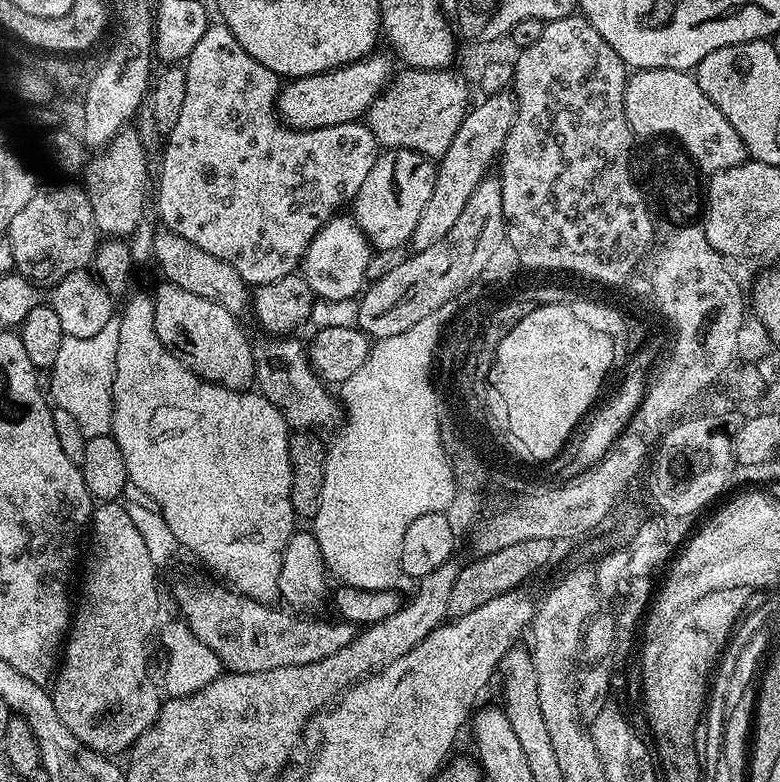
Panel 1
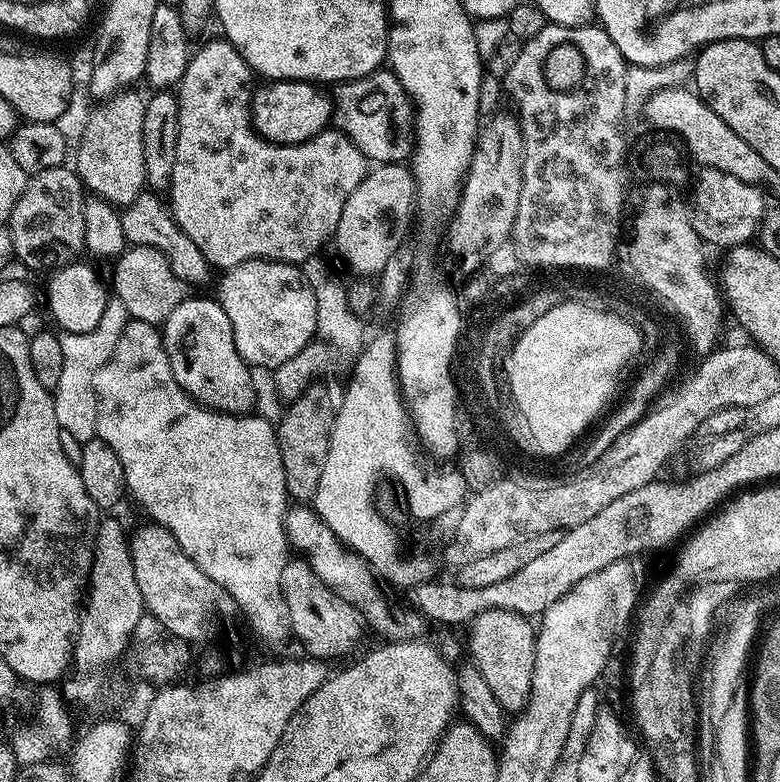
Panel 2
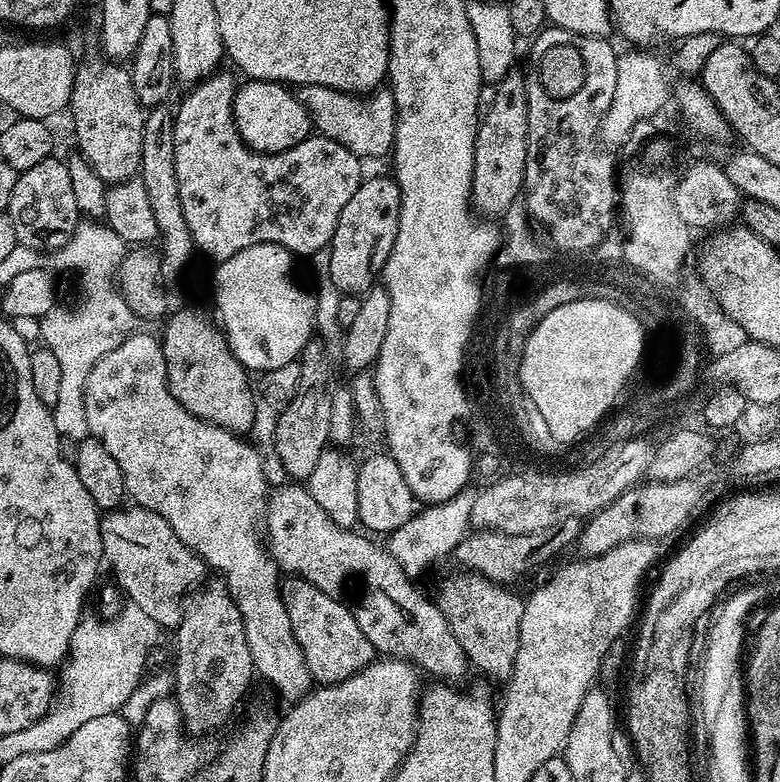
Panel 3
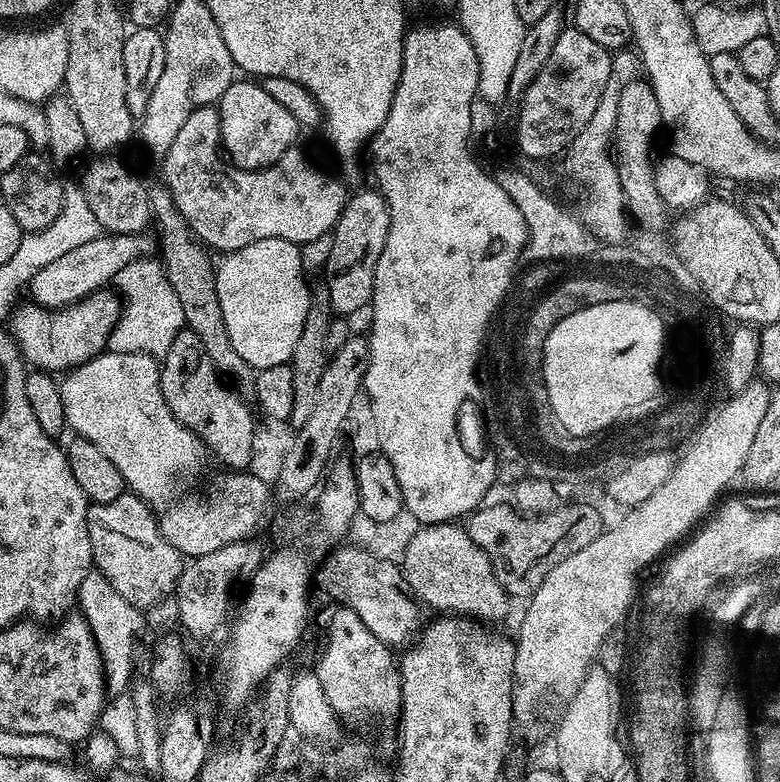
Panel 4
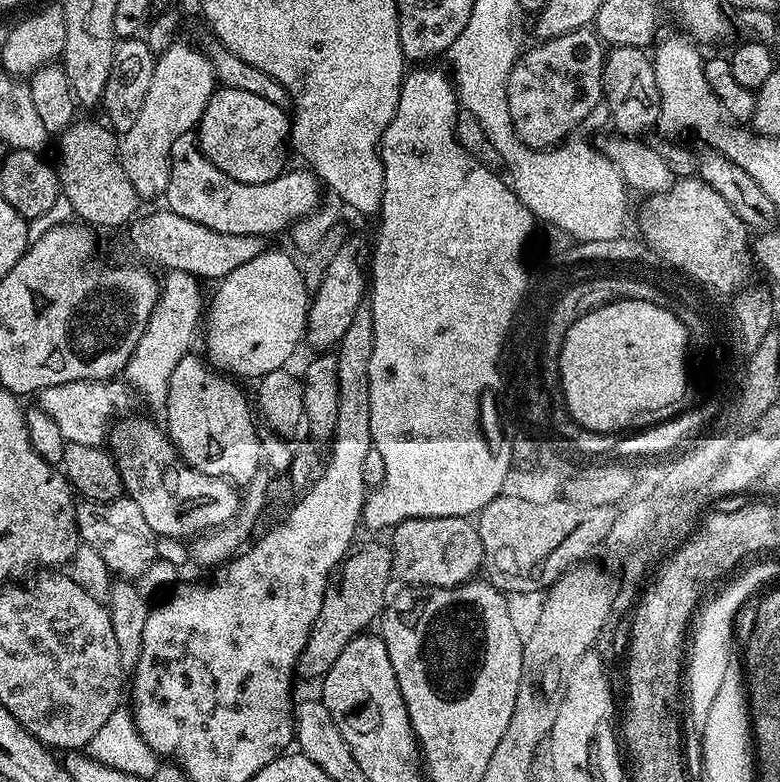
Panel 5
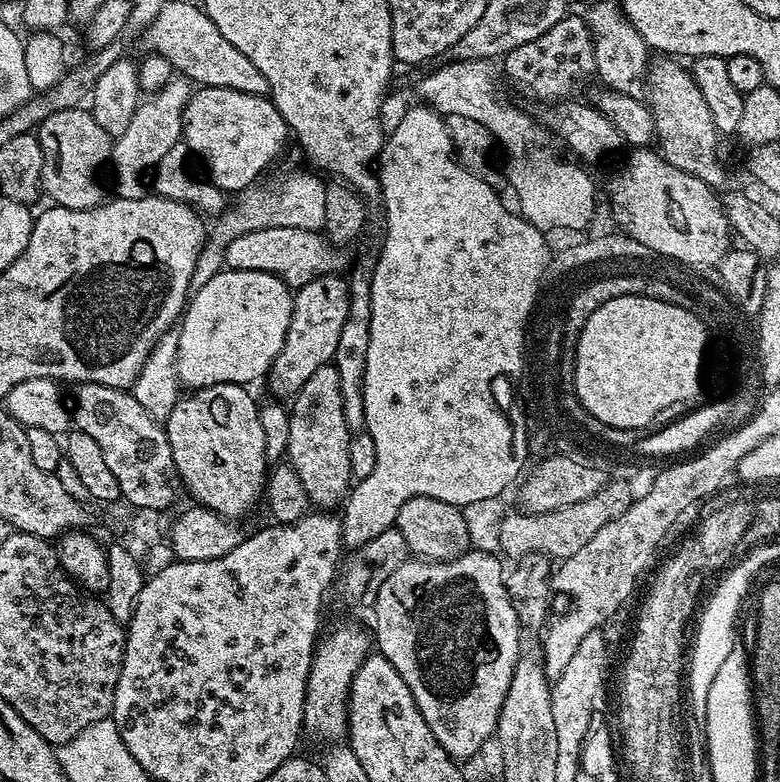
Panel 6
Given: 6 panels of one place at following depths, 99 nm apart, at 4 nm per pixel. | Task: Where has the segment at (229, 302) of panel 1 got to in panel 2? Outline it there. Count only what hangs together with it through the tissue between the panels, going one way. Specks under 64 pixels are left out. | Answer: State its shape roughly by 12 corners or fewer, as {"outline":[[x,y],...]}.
{"outline":[[152,190],[120,212],[129,245],[160,250],[191,286],[214,275]]}

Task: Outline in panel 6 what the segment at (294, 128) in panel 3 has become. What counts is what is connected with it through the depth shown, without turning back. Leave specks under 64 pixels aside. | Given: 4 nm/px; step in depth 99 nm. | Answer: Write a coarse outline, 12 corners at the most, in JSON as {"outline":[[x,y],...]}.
{"outline":[[197,87],[183,143],[225,194],[290,140],[268,96]]}

